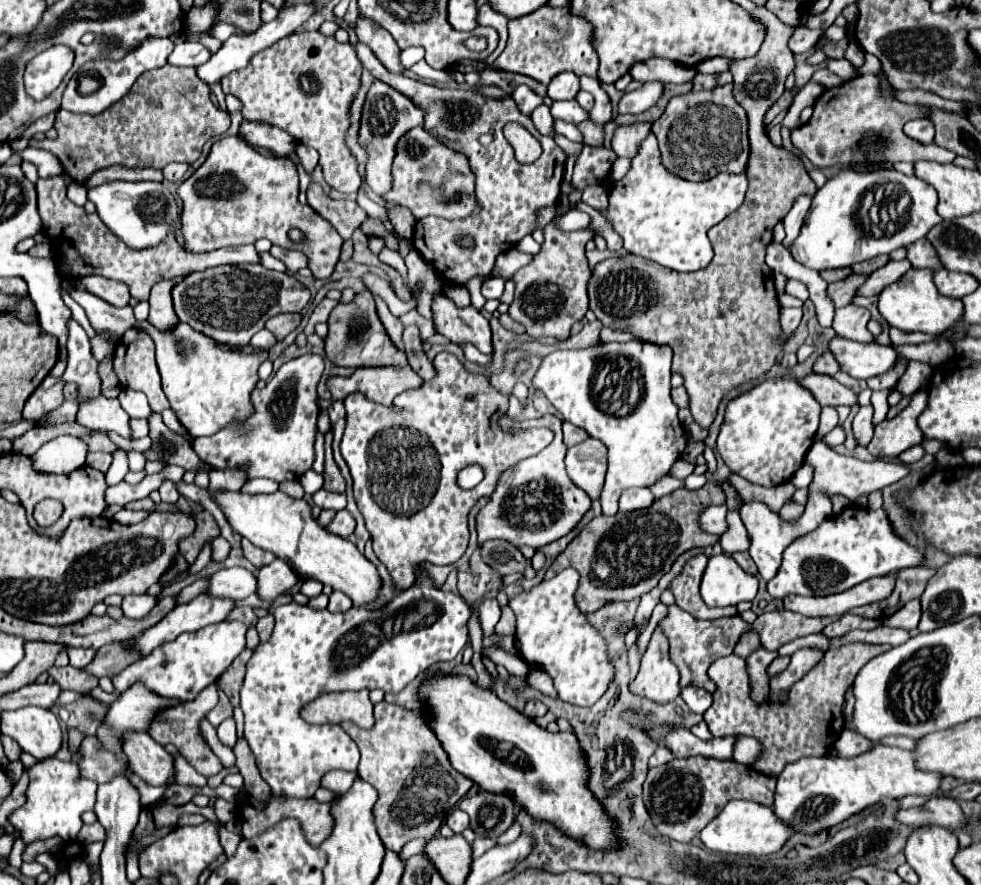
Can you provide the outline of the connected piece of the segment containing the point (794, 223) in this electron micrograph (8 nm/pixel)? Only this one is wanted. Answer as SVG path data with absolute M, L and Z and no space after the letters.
M798 196L798 198L796 198L792 210L790 210L790 212L786 214L786 218L782 220L782 224L784 224L784 228L786 228L786 238L784 238L782 244L786 244L786 246L792 244L792 240L800 234L800 226L804 224L804 216L806 216L806 212L808 212L808 208L810 208L810 202L812 202L810 196Z

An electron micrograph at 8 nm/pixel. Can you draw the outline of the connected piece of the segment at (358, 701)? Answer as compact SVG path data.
M368 690L360 692L330 692L318 696L314 702L308 702L300 716L308 724L340 724L350 720L360 728L372 728L372 702L368 698Z

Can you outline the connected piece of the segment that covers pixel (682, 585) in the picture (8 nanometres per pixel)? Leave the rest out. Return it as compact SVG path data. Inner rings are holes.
M698 554L696 558L692 558L684 566L682 574L672 580L670 590L676 596L676 604L682 610L686 610L688 614L692 614L694 618L700 618L700 620L714 620L714 618L722 618L722 616L736 616L738 614L736 606L708 608L702 602L698 586L700 586L700 578L702 578L702 572L706 568L706 562L708 562L708 558L704 554Z

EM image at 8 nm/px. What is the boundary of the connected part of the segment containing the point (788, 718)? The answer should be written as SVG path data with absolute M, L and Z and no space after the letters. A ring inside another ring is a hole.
M846 644L838 650L828 650L822 660L802 676L790 690L786 704L762 704L756 706L750 700L750 676L746 672L744 658L730 654L718 658L708 676L716 684L714 704L706 710L704 720L714 736L730 734L752 734L764 744L762 758L754 764L762 774L778 774L788 762L794 762L804 756L824 756L830 746L836 742L844 728L844 694L852 686L858 670L870 662L874 656L890 650L890 644Z

